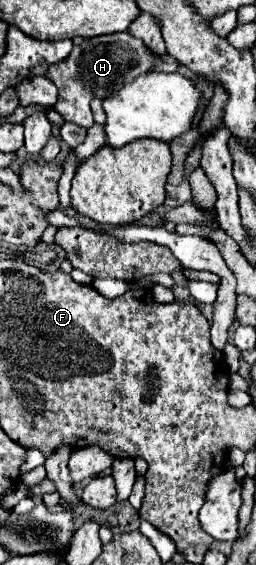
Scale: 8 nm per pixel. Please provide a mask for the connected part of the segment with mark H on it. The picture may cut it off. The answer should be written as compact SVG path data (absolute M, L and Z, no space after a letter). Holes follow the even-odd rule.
M118 32L118 34L106 34L88 38L82 44L74 46L70 56L58 64L48 66L46 76L56 84L58 88L58 102L56 112L66 120L74 122L82 128L90 128L94 124L94 116L90 110L90 102L100 98L106 100L114 92L122 88L122 84L128 84L132 80L132 74L136 76L148 74L154 64L158 62L158 54L146 48L146 44L132 36L130 32ZM136 68L136 70L134 70Z

